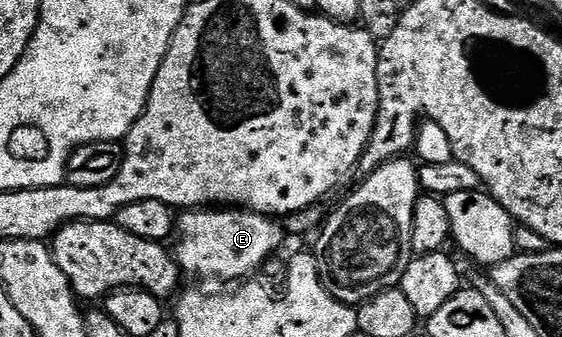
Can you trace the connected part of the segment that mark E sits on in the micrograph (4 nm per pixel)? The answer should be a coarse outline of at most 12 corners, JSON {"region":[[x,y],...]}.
{"region":[[239,207],[181,212],[185,274],[236,282],[286,238]]}

